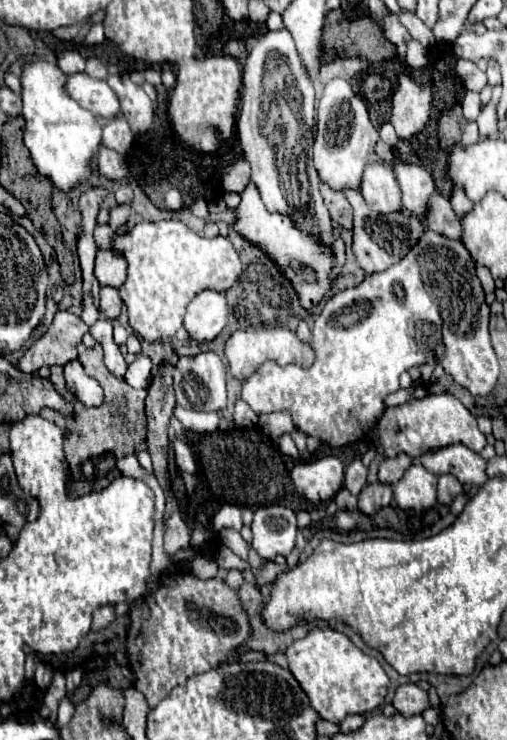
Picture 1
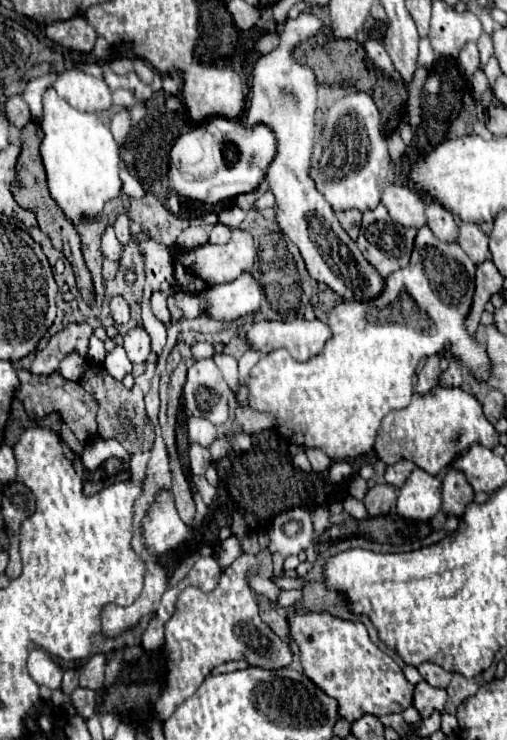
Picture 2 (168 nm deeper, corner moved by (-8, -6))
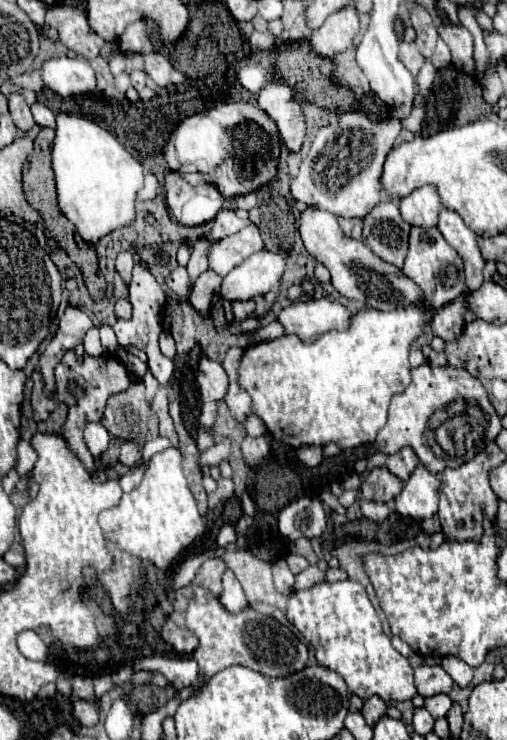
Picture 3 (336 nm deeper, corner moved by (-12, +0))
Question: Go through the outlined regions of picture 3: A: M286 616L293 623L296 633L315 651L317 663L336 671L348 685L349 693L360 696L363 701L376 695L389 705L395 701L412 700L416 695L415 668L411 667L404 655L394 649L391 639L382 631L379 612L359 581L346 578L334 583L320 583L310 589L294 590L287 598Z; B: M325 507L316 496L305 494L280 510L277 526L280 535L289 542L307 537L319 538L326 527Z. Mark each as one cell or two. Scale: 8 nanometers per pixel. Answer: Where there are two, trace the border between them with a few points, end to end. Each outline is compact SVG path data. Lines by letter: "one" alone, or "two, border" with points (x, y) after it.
A: one
B: one

